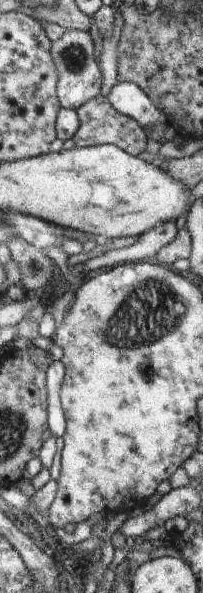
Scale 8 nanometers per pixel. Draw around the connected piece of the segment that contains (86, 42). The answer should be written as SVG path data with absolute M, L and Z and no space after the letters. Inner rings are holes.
M65 29L62 37L53 42L53 59L58 69L57 95L63 108L78 110L100 95L102 75L94 57L94 41L92 35L78 29Z

